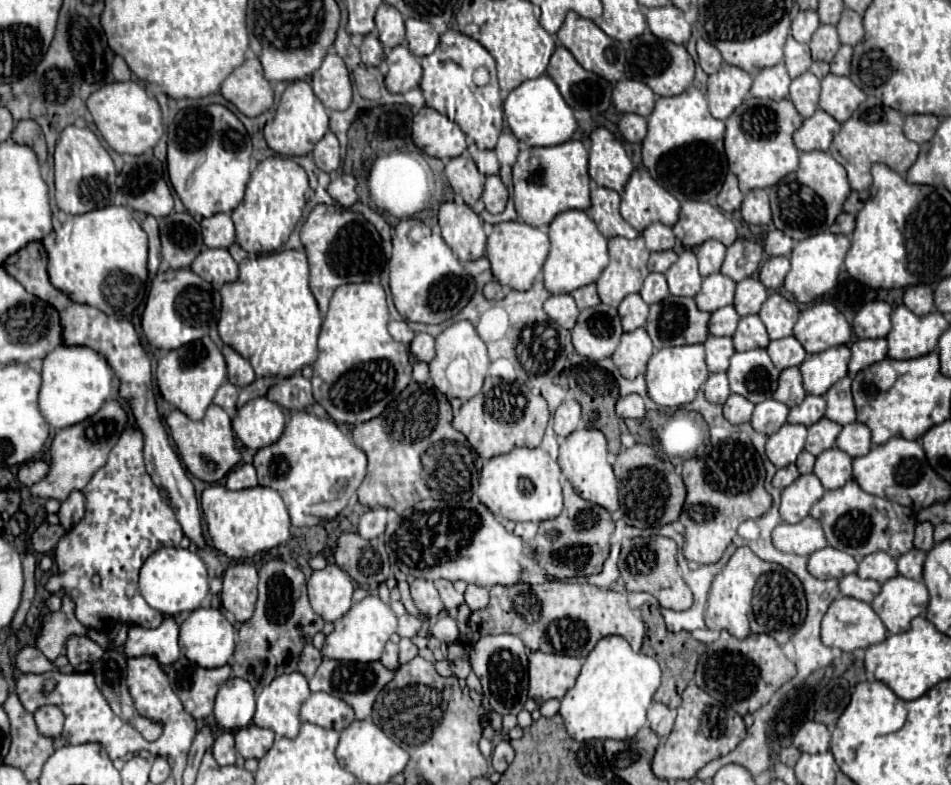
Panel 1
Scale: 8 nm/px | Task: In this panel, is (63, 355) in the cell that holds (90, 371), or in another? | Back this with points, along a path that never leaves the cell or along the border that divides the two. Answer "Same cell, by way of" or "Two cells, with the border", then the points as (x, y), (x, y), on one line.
Same cell, by way of (72, 373)

